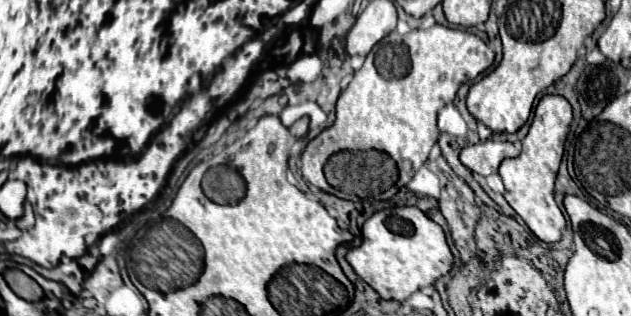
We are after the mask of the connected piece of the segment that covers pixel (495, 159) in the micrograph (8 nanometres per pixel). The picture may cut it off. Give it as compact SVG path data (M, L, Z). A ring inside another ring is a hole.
M492 139L464 147L460 151L460 161L472 173L478 173L484 177L498 173L500 163L510 157L518 157L518 149L508 141L492 141Z

